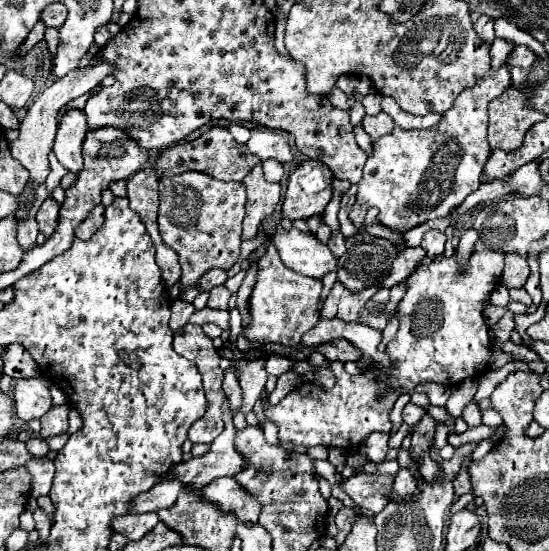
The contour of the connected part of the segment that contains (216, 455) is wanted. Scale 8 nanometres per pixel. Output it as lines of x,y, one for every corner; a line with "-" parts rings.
227,397
224,399
222,411
222,418
225,424
224,431
212,441
210,451
204,457
194,457
188,463
178,463
176,471
172,471
170,477
180,479
182,487
202,489
210,481
214,481
218,477
234,475
234,473
238,473
242,469
244,459
234,449
236,427
234,427

